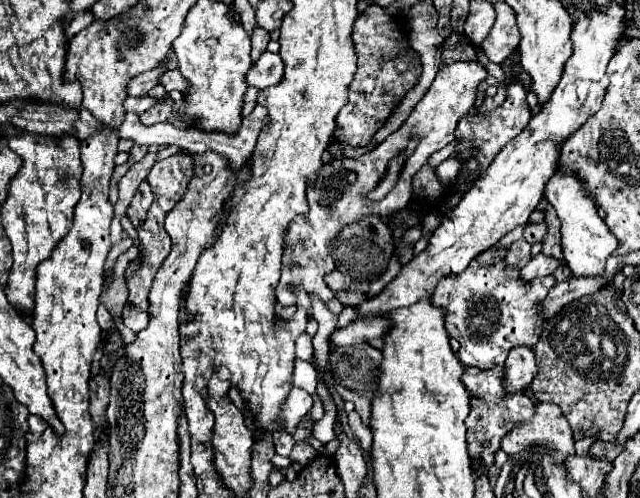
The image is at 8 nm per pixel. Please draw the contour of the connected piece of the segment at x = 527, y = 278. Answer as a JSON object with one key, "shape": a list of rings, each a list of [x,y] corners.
{"shape":[[[537,254],[529,260],[529,264],[525,268],[521,268],[521,278],[525,284],[531,284],[531,280],[539,278],[539,276],[549,276],[555,272],[559,260],[545,256],[545,254]]]}

